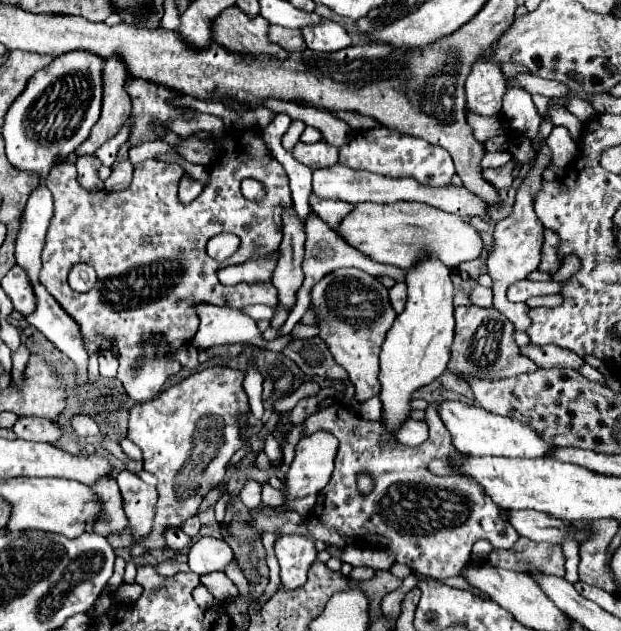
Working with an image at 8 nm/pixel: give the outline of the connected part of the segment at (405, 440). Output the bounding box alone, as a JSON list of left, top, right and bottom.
[398,420,428,446]

